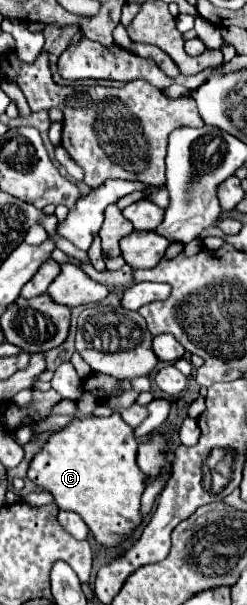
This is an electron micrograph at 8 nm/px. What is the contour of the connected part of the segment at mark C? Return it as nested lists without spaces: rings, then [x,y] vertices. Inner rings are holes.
[[[119,413],[111,417],[73,419],[63,431],[53,433],[29,465],[27,477],[49,491],[63,511],[75,511],[103,547],[119,547],[143,523],[141,495],[147,475],[137,467],[133,427]]]

